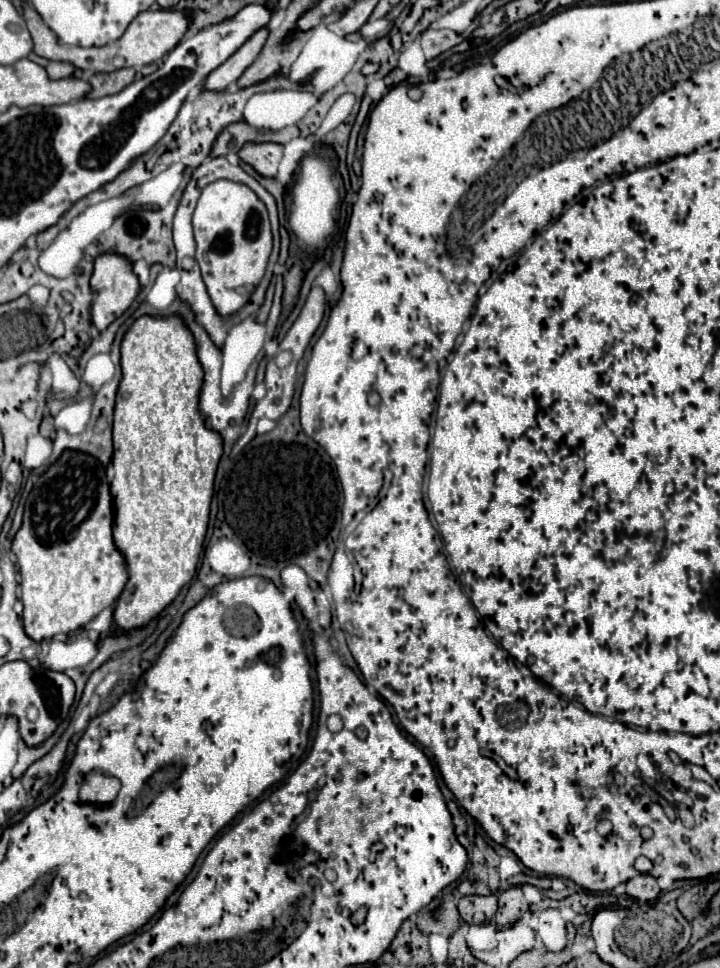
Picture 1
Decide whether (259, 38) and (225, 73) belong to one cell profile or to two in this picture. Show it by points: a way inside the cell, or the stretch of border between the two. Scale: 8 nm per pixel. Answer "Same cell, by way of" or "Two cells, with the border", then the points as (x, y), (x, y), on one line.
Same cell, by way of (242, 58)

